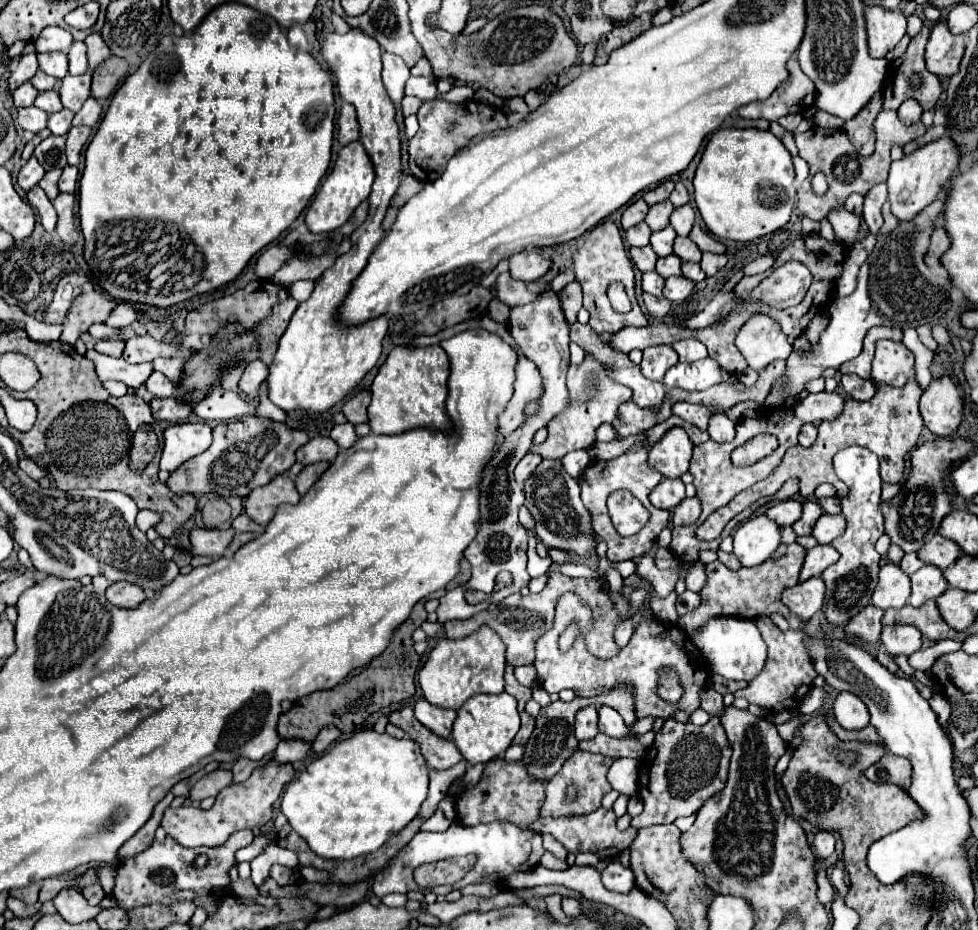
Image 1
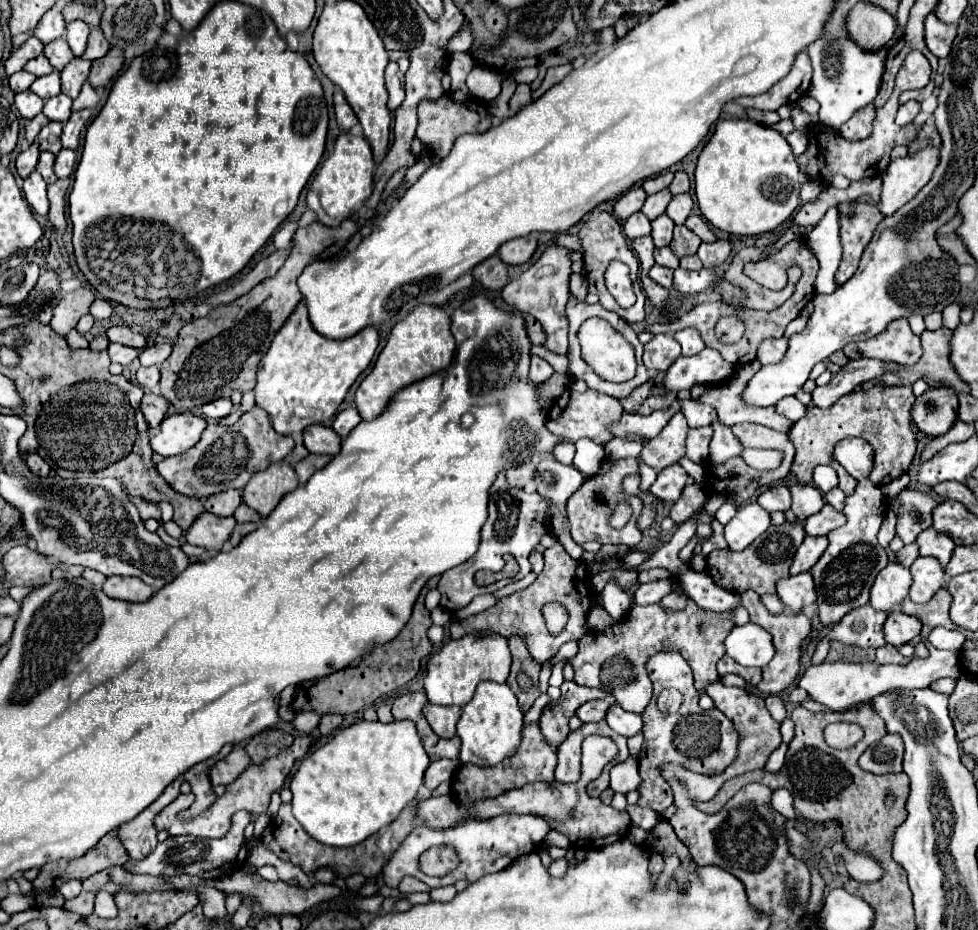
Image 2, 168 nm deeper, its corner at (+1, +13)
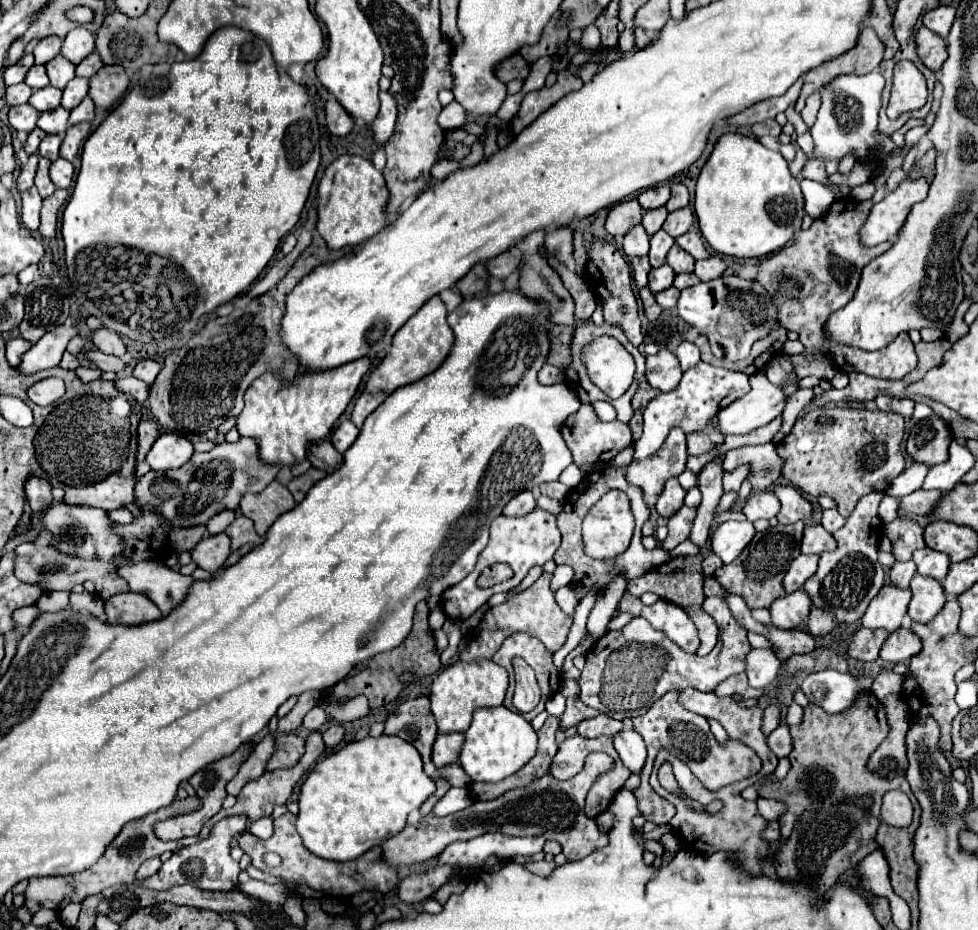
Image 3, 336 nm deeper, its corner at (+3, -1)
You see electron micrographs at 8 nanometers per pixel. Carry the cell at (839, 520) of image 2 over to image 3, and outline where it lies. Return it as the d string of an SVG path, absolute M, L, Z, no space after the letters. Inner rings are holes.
M809 524L803 532L801 554L821 554L827 550L835 550L835 538L821 524Z

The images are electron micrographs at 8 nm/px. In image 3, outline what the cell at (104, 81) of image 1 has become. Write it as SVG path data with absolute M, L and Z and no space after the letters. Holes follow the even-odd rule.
M103 66L99 74L89 80L89 98L97 108L107 110L119 102L129 86L123 66Z

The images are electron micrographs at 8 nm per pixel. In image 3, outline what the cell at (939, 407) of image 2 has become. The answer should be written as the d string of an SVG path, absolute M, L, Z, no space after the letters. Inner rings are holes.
M933 414L927 420L917 422L907 438L907 452L915 462L935 466L947 460L947 450L951 444L951 430L947 422Z

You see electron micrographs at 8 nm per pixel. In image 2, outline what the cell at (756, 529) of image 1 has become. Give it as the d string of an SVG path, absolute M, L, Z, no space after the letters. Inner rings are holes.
M747 502L737 506L737 514L725 524L725 540L729 550L743 550L747 548L757 536L761 536L771 526L769 514L757 504Z

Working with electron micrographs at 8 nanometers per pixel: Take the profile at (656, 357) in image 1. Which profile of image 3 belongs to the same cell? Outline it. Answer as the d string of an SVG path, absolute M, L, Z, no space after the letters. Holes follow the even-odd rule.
M659 350L655 356L647 356L647 382L661 390L661 392L671 392L681 378L683 370L679 366L679 360L673 352L669 350Z

